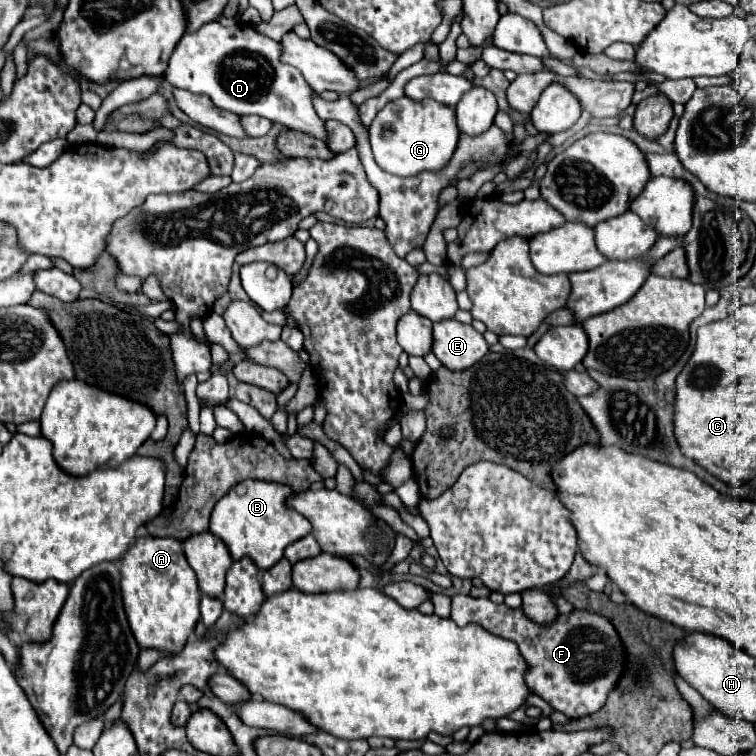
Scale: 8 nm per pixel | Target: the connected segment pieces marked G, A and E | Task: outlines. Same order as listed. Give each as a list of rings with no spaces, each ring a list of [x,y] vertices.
[[[410,97],[390,101],[370,125],[370,145],[376,163],[386,173],[398,177],[414,177],[424,171],[444,169],[456,151],[458,139],[460,131],[456,127],[454,109],[436,103],[434,99],[426,99],[422,103]]]
[[[140,535],[136,539],[136,543],[126,551],[122,565],[120,565],[120,573],[122,573],[122,599],[124,599],[124,609],[126,609],[126,617],[132,629],[132,635],[136,639],[136,643],[140,645],[140,649],[158,649],[162,655],[178,655],[190,633],[194,631],[198,619],[200,619],[200,593],[198,593],[198,585],[196,585],[196,577],[194,577],[194,569],[190,569],[184,553],[182,553],[182,543],[172,539],[172,537],[152,537],[152,535]]]
[[[446,319],[434,323],[432,353],[450,371],[462,371],[478,363],[488,353],[488,343],[472,325]]]

